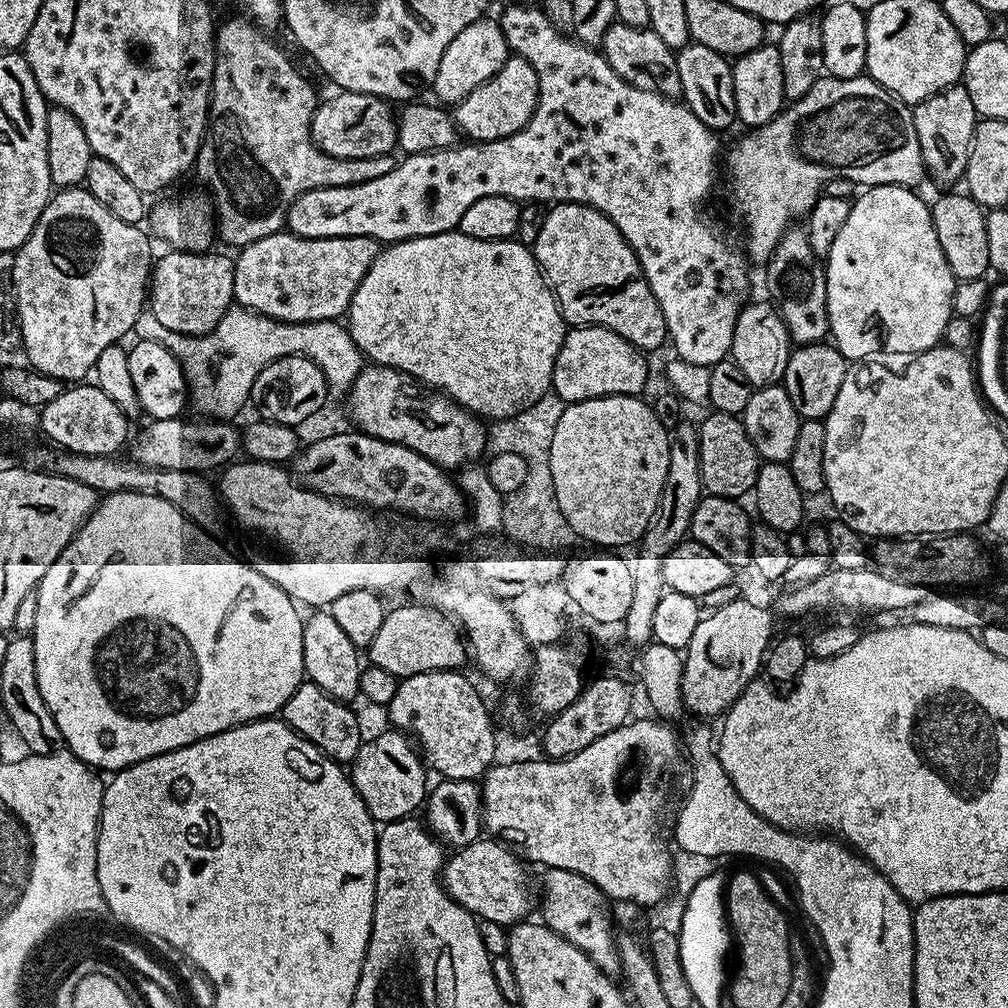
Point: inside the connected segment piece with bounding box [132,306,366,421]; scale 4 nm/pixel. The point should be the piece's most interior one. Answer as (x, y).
(220, 367)

